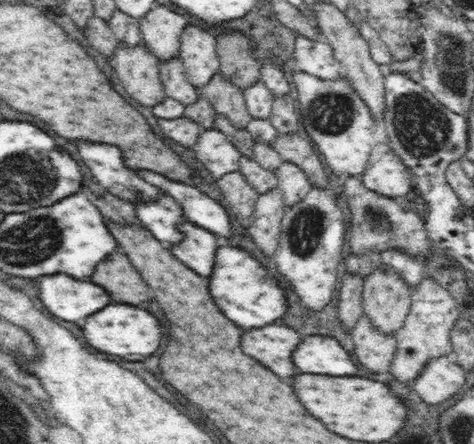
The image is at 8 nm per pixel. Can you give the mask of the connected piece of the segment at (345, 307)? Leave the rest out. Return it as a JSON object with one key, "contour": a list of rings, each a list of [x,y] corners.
{"contour":[[[348,273],[341,278],[340,299],[338,303],[338,315],[342,326],[350,330],[363,315],[363,284],[365,278],[362,275]]]}

